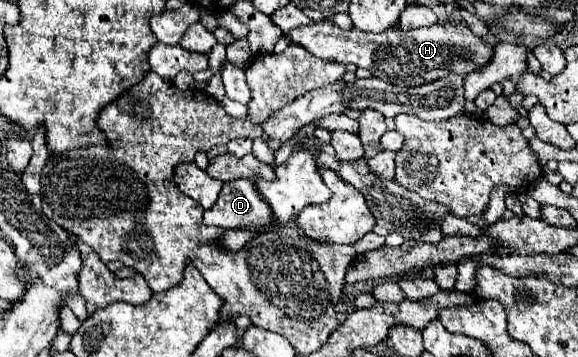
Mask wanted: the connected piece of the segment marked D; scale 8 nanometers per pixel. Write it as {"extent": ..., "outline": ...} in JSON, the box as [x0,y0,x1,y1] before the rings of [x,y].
{"extent":[203,178,279,230],"outline":[[[241,178],[233,182],[225,182],[219,192],[217,202],[203,216],[207,226],[221,228],[247,228],[247,230],[279,230],[279,222],[265,202],[265,198],[257,192],[253,180]]]}

